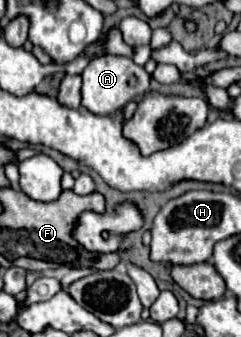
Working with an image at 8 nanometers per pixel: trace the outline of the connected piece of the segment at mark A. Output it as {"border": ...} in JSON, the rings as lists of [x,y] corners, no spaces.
{"border":[[[107,54],[103,58],[95,58],[83,70],[83,106],[99,116],[115,114],[127,102],[143,96],[149,90],[151,76],[145,72],[143,66],[137,66],[131,58]]]}

